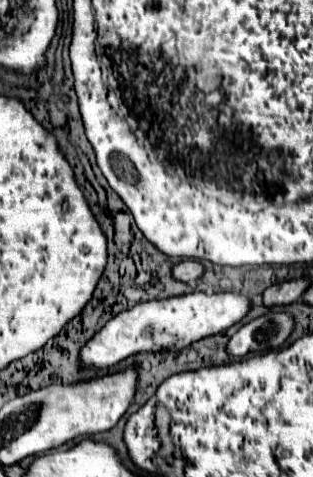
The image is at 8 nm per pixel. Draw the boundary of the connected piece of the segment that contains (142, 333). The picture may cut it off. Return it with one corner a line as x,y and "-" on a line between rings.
187,293
169,299
137,303
133,309
115,315
79,353
81,369
109,369
137,353
181,351
191,343
221,333
239,323
251,307
251,299
241,293

